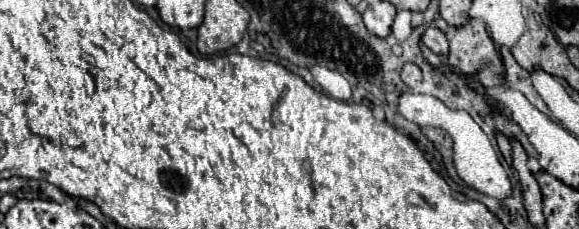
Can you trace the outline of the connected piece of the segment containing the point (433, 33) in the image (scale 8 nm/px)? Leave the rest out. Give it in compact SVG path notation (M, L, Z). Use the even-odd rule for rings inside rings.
M428 27L428 29L426 29L426 33L424 33L424 37L422 37L422 43L424 43L432 53L436 53L436 55L446 55L446 53L448 53L448 39L446 39L446 35L444 35L440 29L436 29L436 27Z

